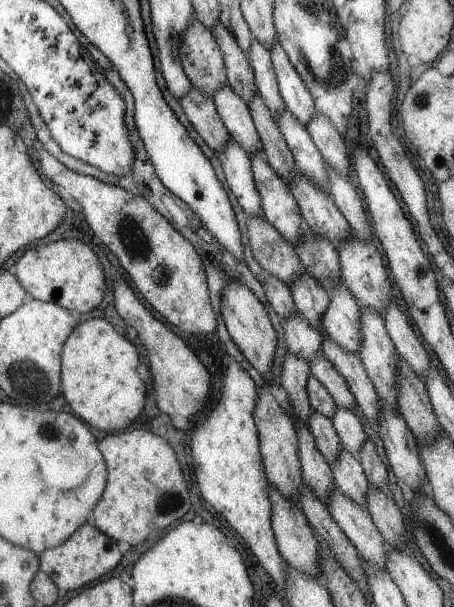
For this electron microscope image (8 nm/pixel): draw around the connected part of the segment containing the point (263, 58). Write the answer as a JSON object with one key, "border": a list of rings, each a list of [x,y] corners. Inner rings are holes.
{"border":[[[253,39],[246,56],[254,73],[257,92],[265,101],[265,105],[269,107],[269,111],[277,123],[277,117],[285,111],[286,107],[278,90],[270,51],[265,49],[263,45],[259,45],[259,41]]]}

